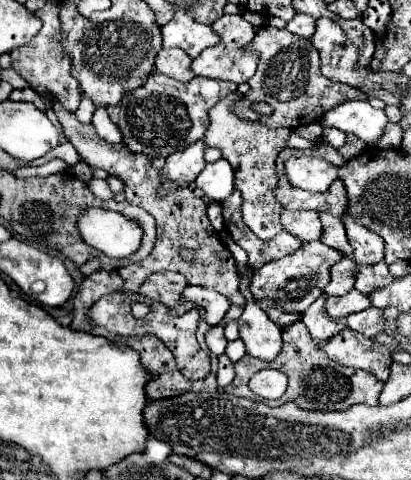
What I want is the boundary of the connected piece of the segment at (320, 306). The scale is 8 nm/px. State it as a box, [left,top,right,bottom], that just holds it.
[302,295,344,343]

